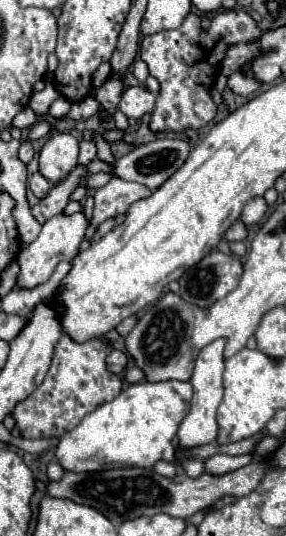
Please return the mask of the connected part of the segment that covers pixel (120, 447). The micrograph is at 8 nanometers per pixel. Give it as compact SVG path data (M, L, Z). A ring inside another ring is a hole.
M169 380L155 384L131 384L123 388L115 400L105 402L87 414L77 428L63 434L57 444L55 458L65 470L73 472L95 472L109 464L151 468L157 460L175 462L171 440L189 410L191 394L193 388L189 382Z

